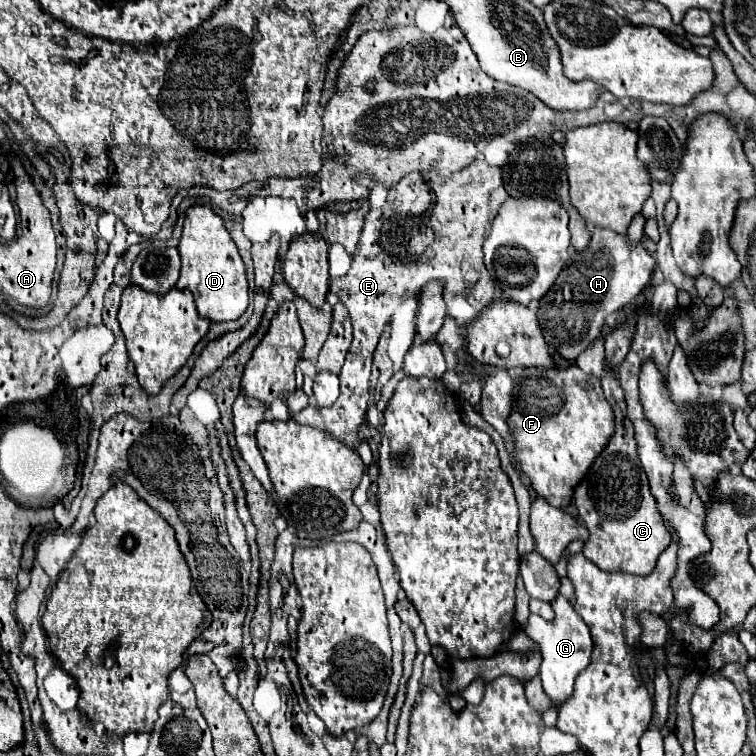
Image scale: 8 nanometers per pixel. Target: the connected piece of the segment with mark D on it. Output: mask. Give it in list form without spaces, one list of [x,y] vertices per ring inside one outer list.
[[[191,206],[185,212],[183,234],[179,242],[181,256],[181,276],[175,284],[177,290],[189,290],[195,298],[195,306],[201,318],[211,322],[229,322],[237,320],[247,310],[247,278],[243,260],[223,226],[223,220],[205,206]]]

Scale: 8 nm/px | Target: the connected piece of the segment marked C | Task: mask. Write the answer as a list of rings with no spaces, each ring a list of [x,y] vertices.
[[[603,374],[603,390],[609,406],[615,412],[615,432],[603,452],[595,458],[587,476],[575,486],[573,502],[579,510],[579,520],[589,530],[589,540],[583,546],[583,556],[605,572],[649,574],[657,556],[671,544],[669,528],[665,526],[657,502],[649,490],[647,474],[637,458],[635,430],[629,418],[623,416],[623,390],[613,374]]]

